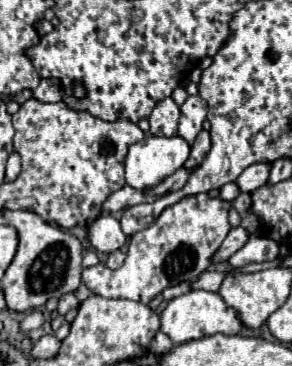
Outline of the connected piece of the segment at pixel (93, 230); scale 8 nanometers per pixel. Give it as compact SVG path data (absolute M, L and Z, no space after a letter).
M102 212L88 226L88 240L92 248L96 248L98 252L110 254L110 252L116 252L126 242L126 234L122 232L120 222L110 212Z

